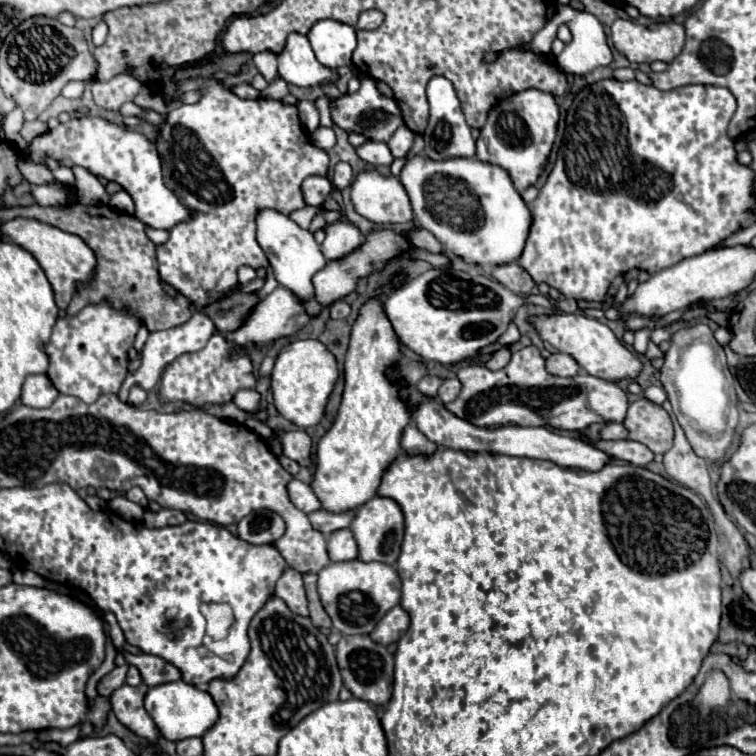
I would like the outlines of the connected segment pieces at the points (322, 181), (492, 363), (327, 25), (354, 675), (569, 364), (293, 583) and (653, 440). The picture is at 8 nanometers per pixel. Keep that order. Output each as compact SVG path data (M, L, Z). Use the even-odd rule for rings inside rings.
M310 176L302 184L304 202L308 206L322 206L324 200L326 200L326 196L330 194L330 190L332 190L332 184L324 176Z
M502 348L502 350L498 350L498 352L492 354L492 358L486 362L486 368L488 368L488 370L500 370L500 368L504 368L508 362L510 362L510 350L508 350L508 348Z
M320 20L308 32L308 40L318 62L330 68L350 66L350 56L356 48L356 28L338 20Z
M342 636L336 646L336 658L344 686L350 688L354 698L362 698L374 706L390 700L394 682L394 656L382 644L376 644L370 636Z
M558 352L558 354L552 354L550 358L546 358L546 370L554 376L576 376L580 366L568 354Z
M284 570L280 580L276 582L274 594L286 602L286 606L300 616L308 616L308 604L306 604L306 592L302 586L302 574L298 570Z
M644 398L632 402L622 424L628 430L630 440L642 442L654 454L664 454L672 446L672 420L666 410L662 410L662 406L654 402L648 402Z

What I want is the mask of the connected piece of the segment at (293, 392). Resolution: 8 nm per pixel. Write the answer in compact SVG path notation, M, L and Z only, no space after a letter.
M320 340L288 342L276 356L270 386L278 412L300 428L316 426L322 420L328 396L338 380L338 364L334 354Z

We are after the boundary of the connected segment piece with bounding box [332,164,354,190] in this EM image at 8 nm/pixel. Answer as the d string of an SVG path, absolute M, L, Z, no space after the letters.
M338 164L334 166L334 178L332 178L332 184L338 188L338 190L342 190L342 188L346 188L350 182L352 182L352 172L342 172L342 170L338 170Z

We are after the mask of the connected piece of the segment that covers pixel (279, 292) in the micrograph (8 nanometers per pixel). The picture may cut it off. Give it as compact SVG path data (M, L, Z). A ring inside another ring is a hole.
M278 286L272 294L268 294L250 314L250 318L244 322L244 326L236 332L224 334L224 338L228 338L232 344L236 344L238 348L258 348L268 340L280 338L280 336L292 336L296 334L304 324L308 324L308 314L302 310L302 304L294 298L294 294L290 294L290 290Z

